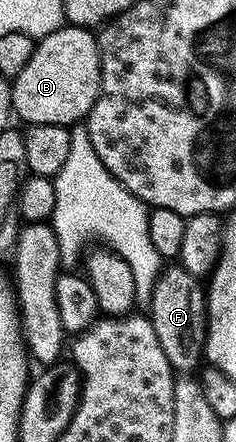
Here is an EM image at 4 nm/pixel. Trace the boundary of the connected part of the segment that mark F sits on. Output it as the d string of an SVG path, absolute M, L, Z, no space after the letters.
M165 266L156 278L152 299L146 305L146 311L154 325L154 333L158 333L162 353L166 353L166 361L170 361L173 372L195 372L205 358L204 343L208 340L208 301L205 284L186 273L184 267Z

